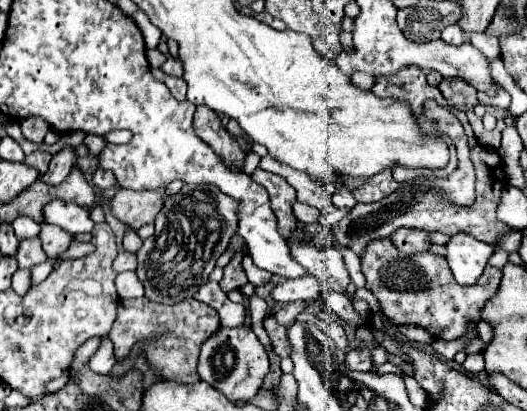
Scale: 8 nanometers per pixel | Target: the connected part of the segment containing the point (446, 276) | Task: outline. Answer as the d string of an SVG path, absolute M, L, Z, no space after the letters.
M389 238L371 242L367 246L367 250L361 256L361 270L367 278L367 288L373 292L373 296L379 300L381 310L385 312L385 316L399 324L399 326L421 326L425 332L429 332L435 340L455 340L465 332L465 322L467 318L473 318L475 322L479 322L479 310L481 310L481 302L485 302L485 298L489 298L489 294L493 294L493 290L497 290L497 282L501 280L501 270L493 268L493 266L485 266L485 272L479 276L477 284L473 286L461 286L455 282L447 262L443 256L431 254L431 252L421 252L421 254L413 254L413 256L401 256L399 250L389 242Z

